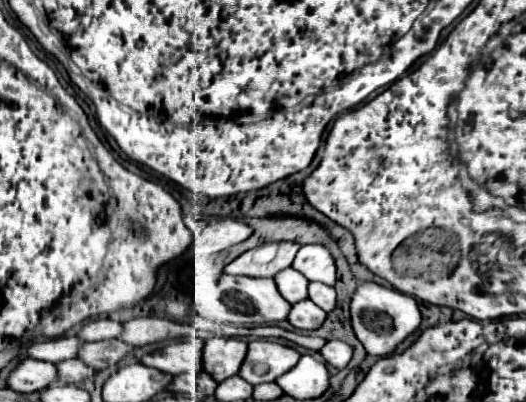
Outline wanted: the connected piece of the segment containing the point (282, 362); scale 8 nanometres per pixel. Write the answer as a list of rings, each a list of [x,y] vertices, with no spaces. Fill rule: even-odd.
[[[251,340],[239,376],[253,386],[261,382],[275,382],[281,372],[287,372],[293,364],[297,364],[299,356],[301,354],[291,346],[271,340]]]

